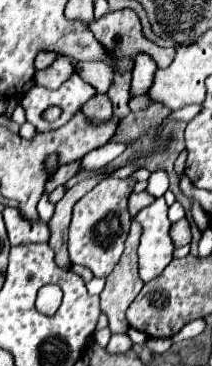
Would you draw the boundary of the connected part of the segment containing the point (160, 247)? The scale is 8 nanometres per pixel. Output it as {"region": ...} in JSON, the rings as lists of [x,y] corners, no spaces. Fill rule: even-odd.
{"region":[[[157,199],[153,205],[143,209],[135,221],[141,223],[143,235],[137,249],[139,255],[139,277],[147,283],[155,279],[173,259],[173,241],[169,237],[171,221],[167,219],[165,199]]]}

